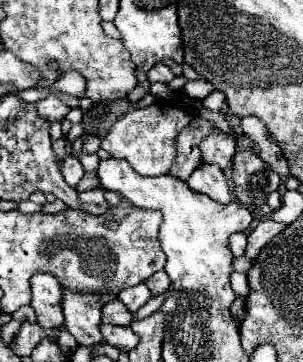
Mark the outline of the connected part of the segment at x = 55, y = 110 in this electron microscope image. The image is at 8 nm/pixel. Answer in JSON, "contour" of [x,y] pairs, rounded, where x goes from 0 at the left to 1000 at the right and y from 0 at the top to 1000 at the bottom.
{"contour":[[[168,251],[149,273],[122,279],[116,290],[122,290],[129,323],[162,329],[162,334],[201,334],[234,307],[234,296],[221,296],[221,285],[201,279],[201,257],[195,251]]]}

